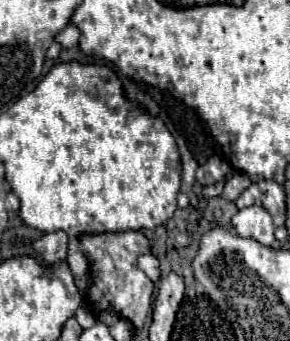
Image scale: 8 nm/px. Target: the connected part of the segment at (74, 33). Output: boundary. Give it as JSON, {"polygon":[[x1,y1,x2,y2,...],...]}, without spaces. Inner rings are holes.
{"polygon":[[67,24,65,26,65,30,55,38,63,48,71,48,71,46,75,46,77,44,77,40,79,40,79,30,77,30,77,26,75,24]]}

